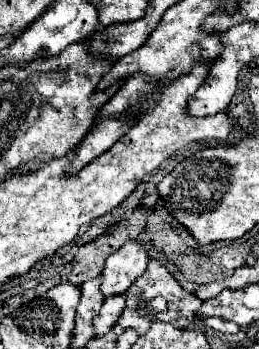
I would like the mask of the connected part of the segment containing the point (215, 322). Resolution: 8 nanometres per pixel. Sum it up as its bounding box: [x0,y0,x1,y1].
[205,317,239,333]

